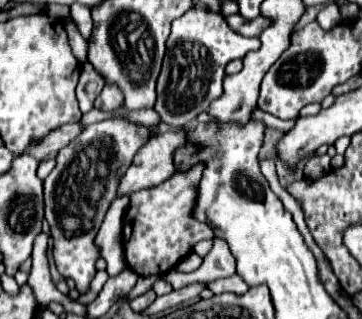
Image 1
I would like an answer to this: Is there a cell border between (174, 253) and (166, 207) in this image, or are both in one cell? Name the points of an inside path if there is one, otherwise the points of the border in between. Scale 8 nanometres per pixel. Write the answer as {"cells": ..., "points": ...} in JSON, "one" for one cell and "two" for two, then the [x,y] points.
{"cells":"one","points":[[165,250]]}

